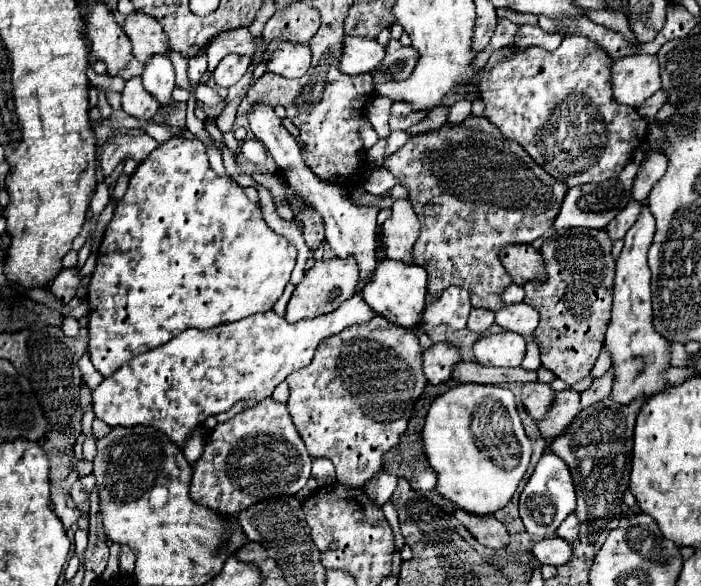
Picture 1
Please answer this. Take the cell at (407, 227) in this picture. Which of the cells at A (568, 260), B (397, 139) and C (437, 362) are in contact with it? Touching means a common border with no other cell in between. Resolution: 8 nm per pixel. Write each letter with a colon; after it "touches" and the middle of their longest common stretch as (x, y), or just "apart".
A: apart
B: apart
C: apart

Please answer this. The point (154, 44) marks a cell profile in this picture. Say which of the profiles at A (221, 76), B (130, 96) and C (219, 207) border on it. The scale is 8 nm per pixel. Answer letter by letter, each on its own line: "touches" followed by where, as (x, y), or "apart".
A: apart
B: apart
C: apart

